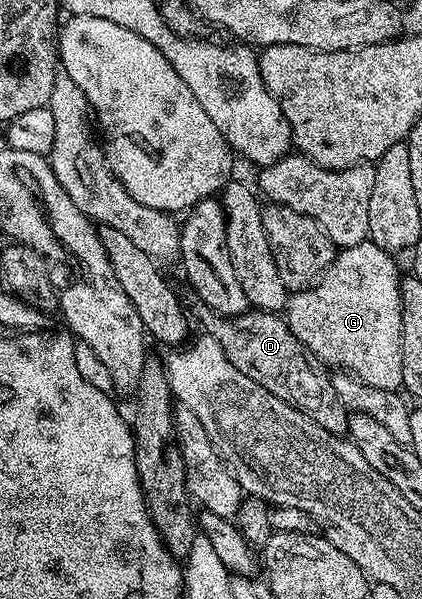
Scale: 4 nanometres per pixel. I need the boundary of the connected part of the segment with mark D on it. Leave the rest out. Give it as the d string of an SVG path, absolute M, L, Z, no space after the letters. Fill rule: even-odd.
M199 303L196 306L195 313L200 323L207 328L204 330L215 337L217 343L221 343L225 359L229 359L229 363L233 363L241 375L249 375L253 383L277 395L277 399L289 403L294 409L303 410L313 419L313 423L325 431L336 435L348 432L349 410L341 403L341 399L337 399L331 377L322 373L324 370L312 360L282 316L248 311L239 317L220 317L205 304Z

